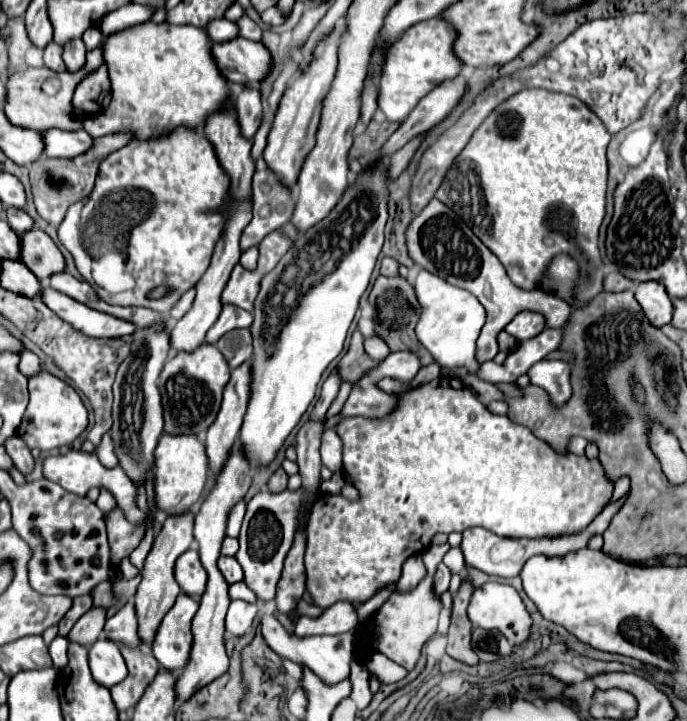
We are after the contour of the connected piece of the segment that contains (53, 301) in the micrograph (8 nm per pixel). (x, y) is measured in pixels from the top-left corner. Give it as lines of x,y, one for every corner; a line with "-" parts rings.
42,287
40,299
46,307
50,307
58,317
62,317
66,323
70,323
74,329
92,335
92,337
124,337
136,331
136,325
124,319
116,319
108,313
90,309
86,305
80,305
78,301
72,301
68,295
52,289

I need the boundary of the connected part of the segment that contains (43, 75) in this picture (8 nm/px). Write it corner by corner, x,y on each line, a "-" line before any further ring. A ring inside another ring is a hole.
96,47
88,51
86,55
86,65
76,71
76,73
56,73
50,71
48,67
40,69
24,69
24,71
14,71
8,81
6,81
6,101
4,101
4,113
12,125
34,129
34,131
44,131
50,127
58,129
80,129
82,121
76,121
72,117
72,93
80,79
84,79
88,73
94,73
102,65
102,49
-
48,81
56,81
56,91
48,89

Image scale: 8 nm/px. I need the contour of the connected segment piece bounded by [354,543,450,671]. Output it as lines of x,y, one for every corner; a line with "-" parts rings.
448,543
444,545
430,545
424,553
422,553
422,561
424,561
424,567
426,567
426,577
422,577
422,581
402,593
402,591
394,591
388,601
372,615
370,621
366,621
360,629
360,637
358,637
358,645
356,645
356,659
358,661
364,661
366,655
370,653
370,645
372,645
372,651
376,653
382,653
386,655
388,659
392,659
394,663
402,665
404,669
412,671
416,661
420,659
420,651
422,651
422,645
436,633
436,627
438,627
438,615
440,615
440,597
436,595
434,591
434,573
436,573
436,567
438,563
442,561
444,553
450,549

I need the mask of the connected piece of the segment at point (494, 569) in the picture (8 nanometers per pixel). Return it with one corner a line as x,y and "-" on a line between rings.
624,499
616,501
616,503
608,503
602,513
596,517
596,521
592,521
588,525
588,529
584,529
584,533
576,533
568,535
568,537
560,537
556,541
548,541
548,539
506,539
506,537
498,537
492,531
484,529
484,527
470,527
462,533
462,543
460,549
464,553
464,561
468,567
476,567
488,575
498,575
498,577
516,577
520,575
520,569
524,565
524,561
528,561
528,557
536,555
536,553
548,553
548,555
560,555
560,553
568,553
572,549
580,549
586,547
586,539
592,537
592,533
602,535
606,531
606,527
610,525
610,519
618,513
618,509
622,507

